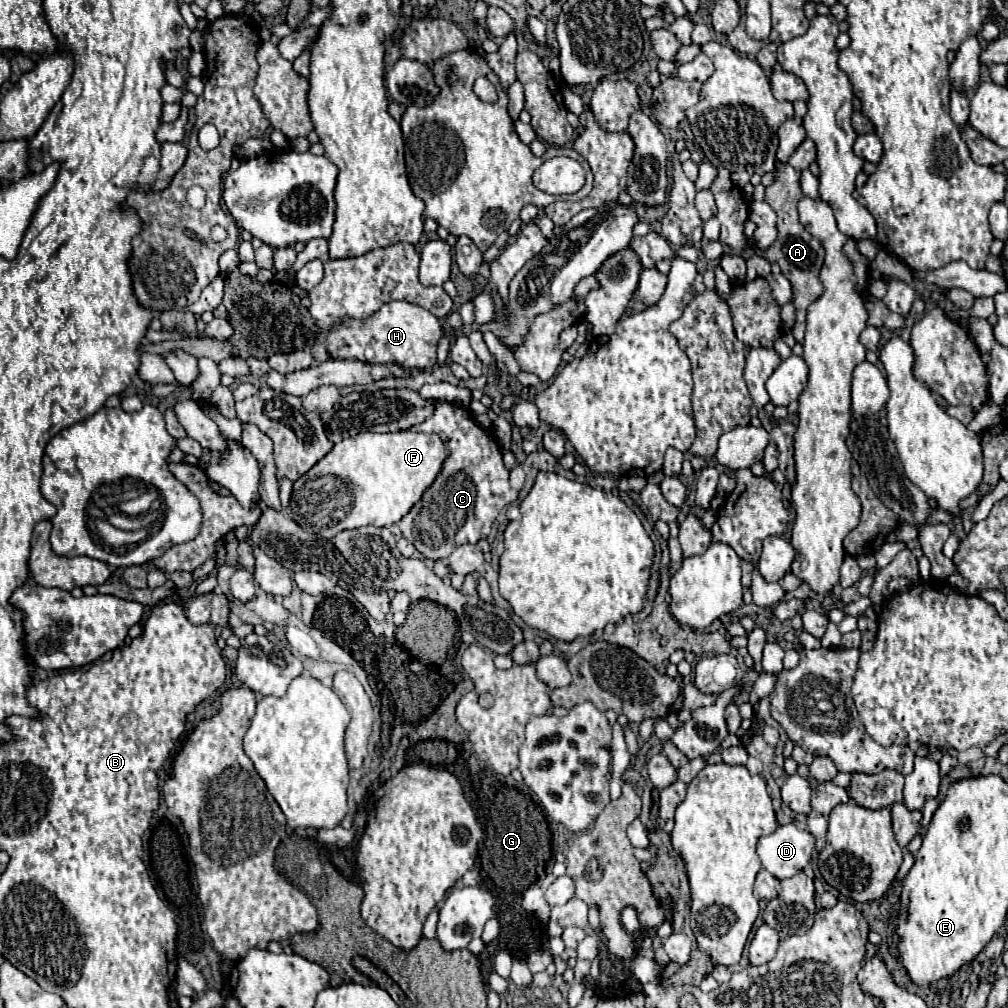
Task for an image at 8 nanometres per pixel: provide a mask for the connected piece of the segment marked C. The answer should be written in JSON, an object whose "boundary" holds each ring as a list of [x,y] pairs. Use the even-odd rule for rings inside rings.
{"boundary":[[[428,399],[428,403],[434,407],[430,419],[410,427],[410,431],[422,431],[422,433],[436,433],[446,451],[448,451],[448,457],[446,457],[446,463],[442,465],[442,471],[438,473],[438,477],[434,479],[434,483],[424,491],[422,499],[400,519],[400,529],[402,529],[402,535],[426,557],[426,559],[436,559],[436,557],[446,557],[454,547],[456,547],[456,531],[460,531],[466,523],[474,523],[474,533],[476,533],[476,539],[472,541],[478,541],[478,539],[484,539],[488,537],[488,533],[492,531],[492,523],[496,521],[498,513],[502,511],[502,507],[510,505],[512,501],[516,501],[518,497],[518,491],[510,487],[508,483],[508,469],[504,467],[502,463],[502,451],[496,443],[496,439],[492,439],[492,435],[488,431],[484,431],[472,417],[472,413],[466,409],[466,407],[460,407],[460,405],[452,405],[444,399]]]}

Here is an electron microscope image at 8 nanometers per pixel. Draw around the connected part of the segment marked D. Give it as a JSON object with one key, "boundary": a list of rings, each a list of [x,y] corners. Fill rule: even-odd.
{"boundary":[[[794,823],[782,825],[772,835],[760,837],[758,841],[762,867],[780,881],[802,871],[812,859],[812,849],[814,835],[798,829]]]}

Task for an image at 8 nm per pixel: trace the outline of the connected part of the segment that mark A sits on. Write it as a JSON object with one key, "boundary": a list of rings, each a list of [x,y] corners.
{"boundary":[[[776,161],[776,169],[774,169],[774,181],[766,187],[766,203],[776,211],[778,215],[778,239],[772,247],[768,247],[762,255],[770,261],[770,263],[778,263],[782,273],[790,279],[792,289],[794,289],[794,307],[796,307],[796,325],[792,329],[796,343],[804,343],[804,327],[806,327],[806,309],[810,303],[814,303],[824,287],[818,281],[818,273],[824,261],[824,249],[818,243],[818,239],[814,239],[800,223],[798,219],[798,201],[804,197],[802,189],[800,189],[800,171],[796,171],[794,167],[790,167],[788,163],[780,163]]]}

